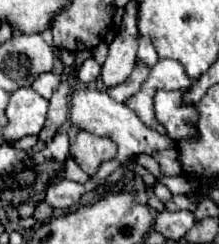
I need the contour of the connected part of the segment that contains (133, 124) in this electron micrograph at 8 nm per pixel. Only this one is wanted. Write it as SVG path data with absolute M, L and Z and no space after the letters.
M75 89L75 93L71 95L71 123L79 129L85 129L93 135L99 135L99 137L109 137L117 143L118 153L117 157L111 161L105 162L99 167L99 171L85 183L86 191L93 190L99 183L104 181L109 175L119 168L119 165L125 160L125 157L129 155L141 155L141 153L147 153L147 155L153 155L159 165L161 165L161 171L163 175L179 175L181 173L181 163L179 163L179 153L175 149L175 143L169 139L169 137L163 137L159 135L157 131L145 127L139 117L123 103L117 103L113 101L107 93L103 91L97 91L97 89Z

